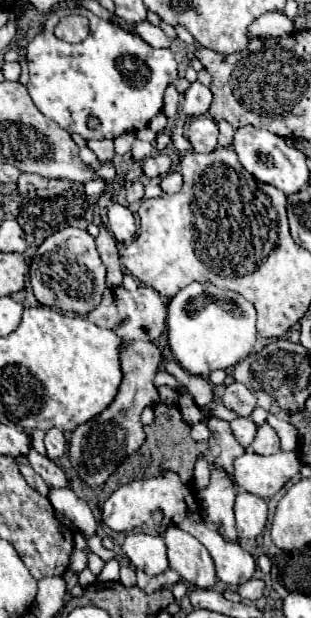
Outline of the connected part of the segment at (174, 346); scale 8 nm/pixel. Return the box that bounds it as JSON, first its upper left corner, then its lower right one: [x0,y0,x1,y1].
[169,281,257,375]

